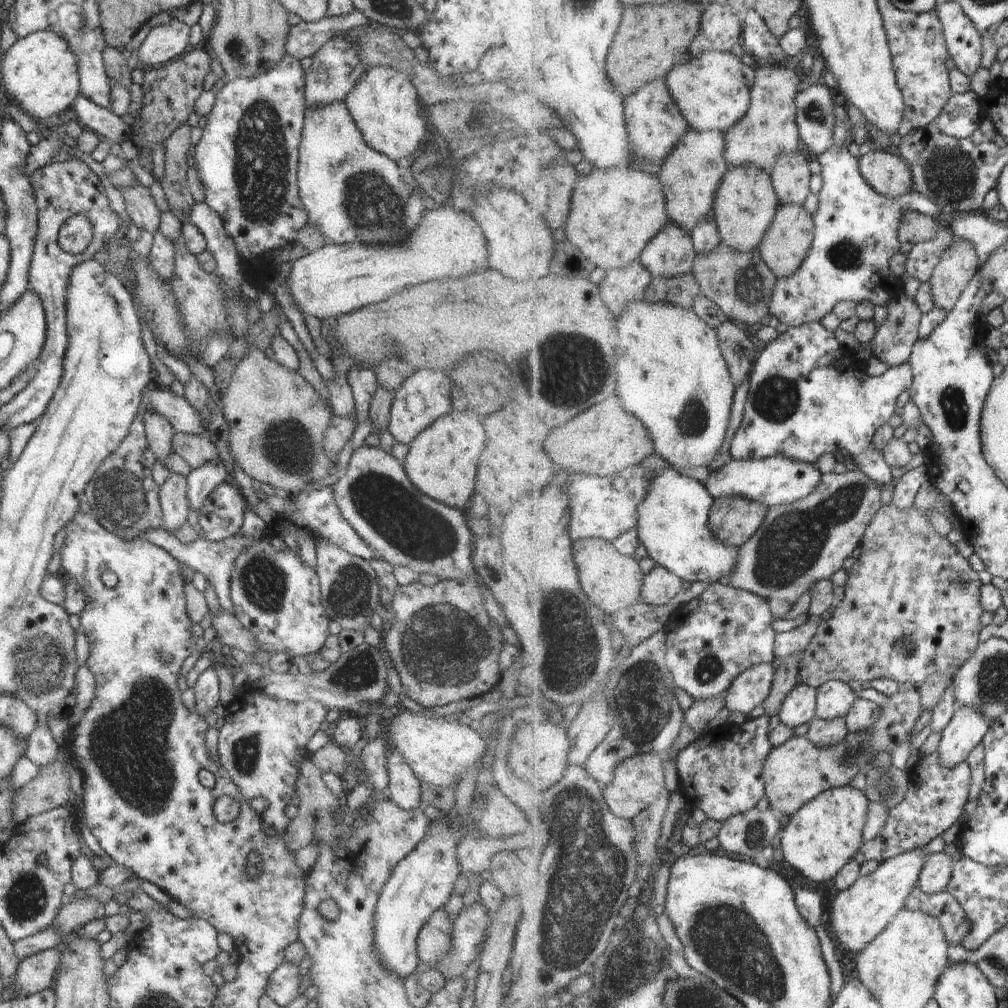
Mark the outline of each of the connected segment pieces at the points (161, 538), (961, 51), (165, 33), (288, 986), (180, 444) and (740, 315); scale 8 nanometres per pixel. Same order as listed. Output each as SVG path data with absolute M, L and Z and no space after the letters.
M164 527L147 530L144 531L141 536L138 535L136 538L128 539L142 539L143 541L154 543L156 546L167 550L177 561L186 564L188 568L201 572L201 574L214 585L214 590L218 595L221 608L233 614L234 605L232 599L230 600L233 562L239 555L239 552L249 547L252 543L255 543L254 541L249 541L245 537L236 534L233 537L228 537L217 543L202 538L192 541L191 543L183 543Z
M958 2L944 3L937 8L941 19L945 36L947 37L949 51L955 60L958 68L967 74L969 77L974 76L980 68L983 67L984 58L984 37L979 28L972 22L971 17L965 11L965 8Z
M174 18L167 25L152 27L138 49L139 67L158 67L184 54L190 48L190 27Z
M282 963L269 976L265 993L278 1006L288 1006L297 996L299 987L298 967L290 963Z
M175 433L172 441L172 452L179 454L196 469L214 459L220 459L216 446L205 436Z
M723 240L712 255L698 255L692 272L701 286L701 292L721 308L722 317L744 323L755 330L771 315L771 302L778 287L778 276L758 251L742 252Z

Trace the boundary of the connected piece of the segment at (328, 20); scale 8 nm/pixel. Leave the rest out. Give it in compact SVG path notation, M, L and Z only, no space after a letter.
M356 8L343 17L326 17L314 22L301 21L289 28L285 51L299 61L306 57L312 58L333 37L370 23L369 18Z

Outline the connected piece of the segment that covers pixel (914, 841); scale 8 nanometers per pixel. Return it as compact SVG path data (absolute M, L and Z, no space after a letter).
M935 752L925 759L920 756L913 758L908 772L910 786L906 798L889 812L888 822L881 835L863 842L863 846L855 856L860 866L868 860L883 863L902 853L923 849L934 838L948 832L962 818L972 790L972 768L967 761L950 768L943 763L941 754Z

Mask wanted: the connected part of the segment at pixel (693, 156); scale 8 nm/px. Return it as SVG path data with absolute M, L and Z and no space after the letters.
M690 128L683 136L682 142L664 162L658 174L667 193L668 212L672 222L693 232L694 227L714 218L715 202L730 168L725 134L720 131L701 131Z

